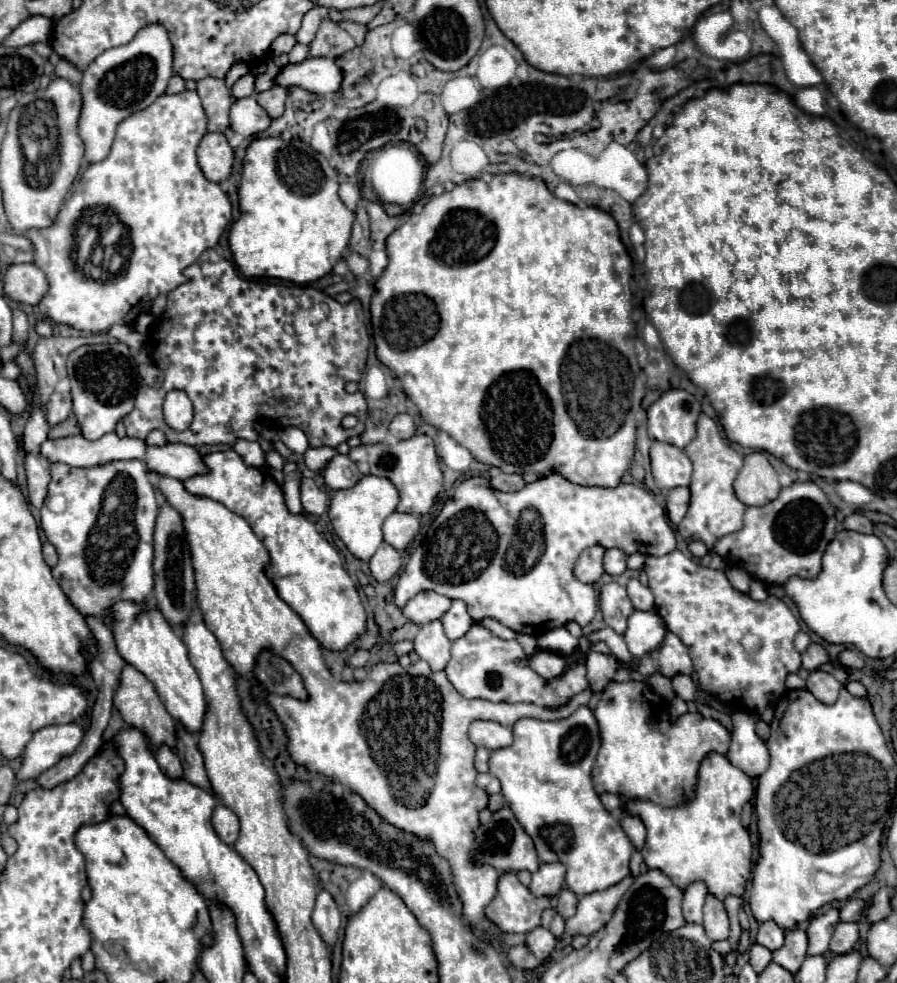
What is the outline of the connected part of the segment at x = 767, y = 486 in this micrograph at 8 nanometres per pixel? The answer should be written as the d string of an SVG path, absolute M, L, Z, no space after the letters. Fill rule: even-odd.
M752 452L744 458L744 466L734 480L734 492L746 506L764 506L778 496L778 474L762 452Z

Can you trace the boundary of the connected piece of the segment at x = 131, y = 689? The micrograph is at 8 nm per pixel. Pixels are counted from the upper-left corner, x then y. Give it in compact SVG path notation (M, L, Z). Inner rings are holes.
M130 664L124 666L124 670L122 670L120 686L118 686L116 694L114 694L114 706L122 712L124 720L130 726L136 726L138 730L146 732L146 736L150 738L150 742L156 748L166 744L166 746L172 748L172 752L176 752L176 722L174 722L174 718L166 712L154 684L150 684L150 680L146 680L146 676L142 676L142 672L132 668Z

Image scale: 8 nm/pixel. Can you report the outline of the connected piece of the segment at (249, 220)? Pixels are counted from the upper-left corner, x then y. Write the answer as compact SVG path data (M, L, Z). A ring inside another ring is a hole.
M256 138L246 148L242 160L242 180L238 186L240 218L232 224L228 244L238 270L246 278L272 276L294 284L308 284L332 270L344 256L350 240L354 212L350 212L338 196L338 172L328 160L298 140L286 142L278 138Z

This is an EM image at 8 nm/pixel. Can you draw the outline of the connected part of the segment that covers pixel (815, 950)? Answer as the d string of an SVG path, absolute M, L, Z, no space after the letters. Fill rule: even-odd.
M832 908L828 910L826 914L820 914L820 916L814 916L808 924L808 956L818 956L818 954L824 954L828 950L828 944L830 944L830 936L838 924L838 910Z

